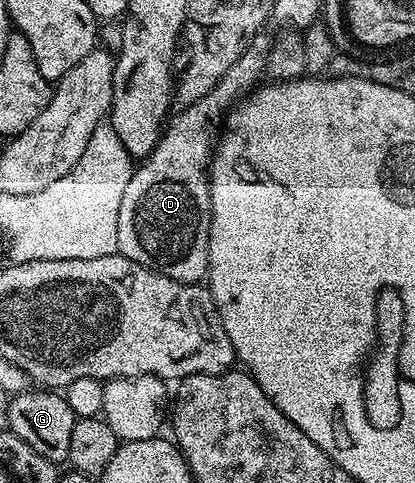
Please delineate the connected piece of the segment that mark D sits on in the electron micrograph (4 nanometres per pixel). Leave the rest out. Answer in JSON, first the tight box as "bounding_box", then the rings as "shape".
{"bounding_box":[117,32,270,284],"shape":[[[264,32],[257,34],[248,45],[248,50],[242,52],[240,59],[230,64],[230,72],[226,72],[226,76],[218,80],[215,88],[206,92],[202,100],[183,107],[179,111],[180,115],[176,119],[173,117],[163,127],[155,148],[133,169],[126,192],[122,195],[121,207],[118,208],[117,251],[162,276],[170,276],[170,280],[189,284],[200,284],[205,281],[208,272],[208,245],[212,219],[208,167],[212,161],[214,143],[217,141],[218,127],[222,119],[236,105],[238,96],[251,91],[263,79],[260,77],[265,77],[270,45],[269,35],[266,35]]]}

